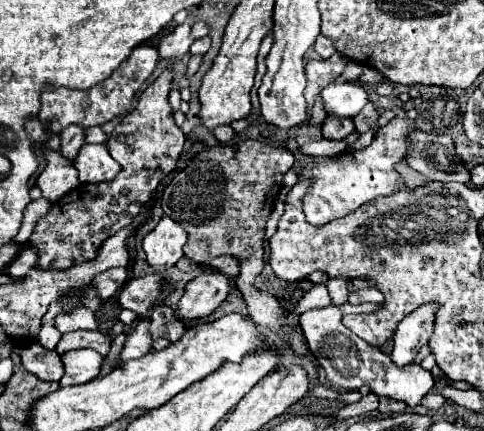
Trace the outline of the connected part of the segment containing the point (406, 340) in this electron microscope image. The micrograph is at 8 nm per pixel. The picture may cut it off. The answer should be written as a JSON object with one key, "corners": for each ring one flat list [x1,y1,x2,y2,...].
{"corners":[[425,303,417,307,417,311,409,313,393,335,395,347,391,351,391,359,395,365,407,365,415,359,417,351,427,345,433,335,433,323,437,317,437,303]]}

